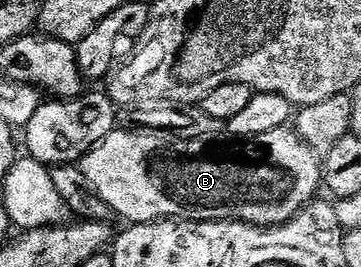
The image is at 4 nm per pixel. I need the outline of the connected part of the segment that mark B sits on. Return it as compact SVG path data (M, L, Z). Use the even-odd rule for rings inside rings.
M289 126L272 129L272 133L260 133L251 139L234 137L229 140L231 143L226 143L223 147L222 139L218 135L191 134L189 137L179 137L177 134L165 131L125 130L115 129L108 137L104 137L104 141L97 143L80 161L80 170L86 179L86 186L111 207L119 220L121 218L127 219L125 222L130 225L135 223L156 223L160 219L173 219L175 221L197 221L200 223L229 221L231 223L251 223L253 227L281 227L282 224L305 211L307 205L315 202L317 195L314 194L317 193L318 187L320 191L324 183L319 152L313 151L298 136L297 130L291 129Z

